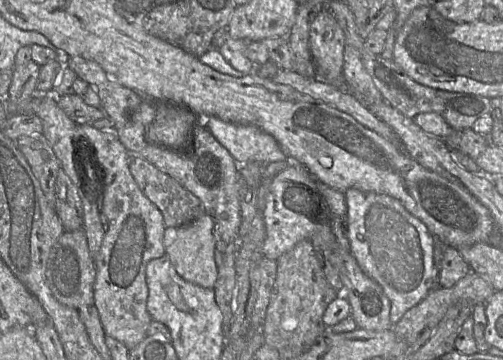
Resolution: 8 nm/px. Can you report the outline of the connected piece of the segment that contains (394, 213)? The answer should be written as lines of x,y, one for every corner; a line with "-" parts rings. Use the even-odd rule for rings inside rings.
350,188
345,191
345,201
350,252
364,273
382,287
390,301
390,321
394,325
436,287
436,239
421,220
387,194

